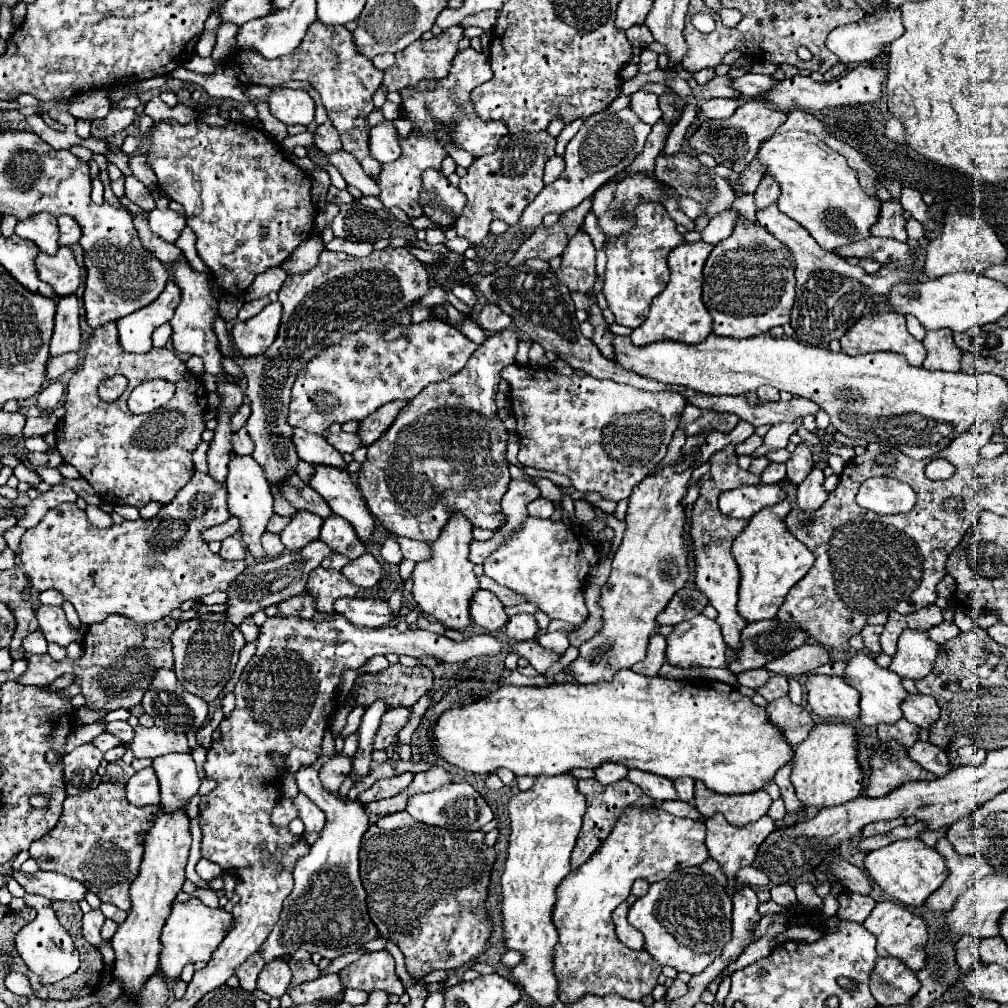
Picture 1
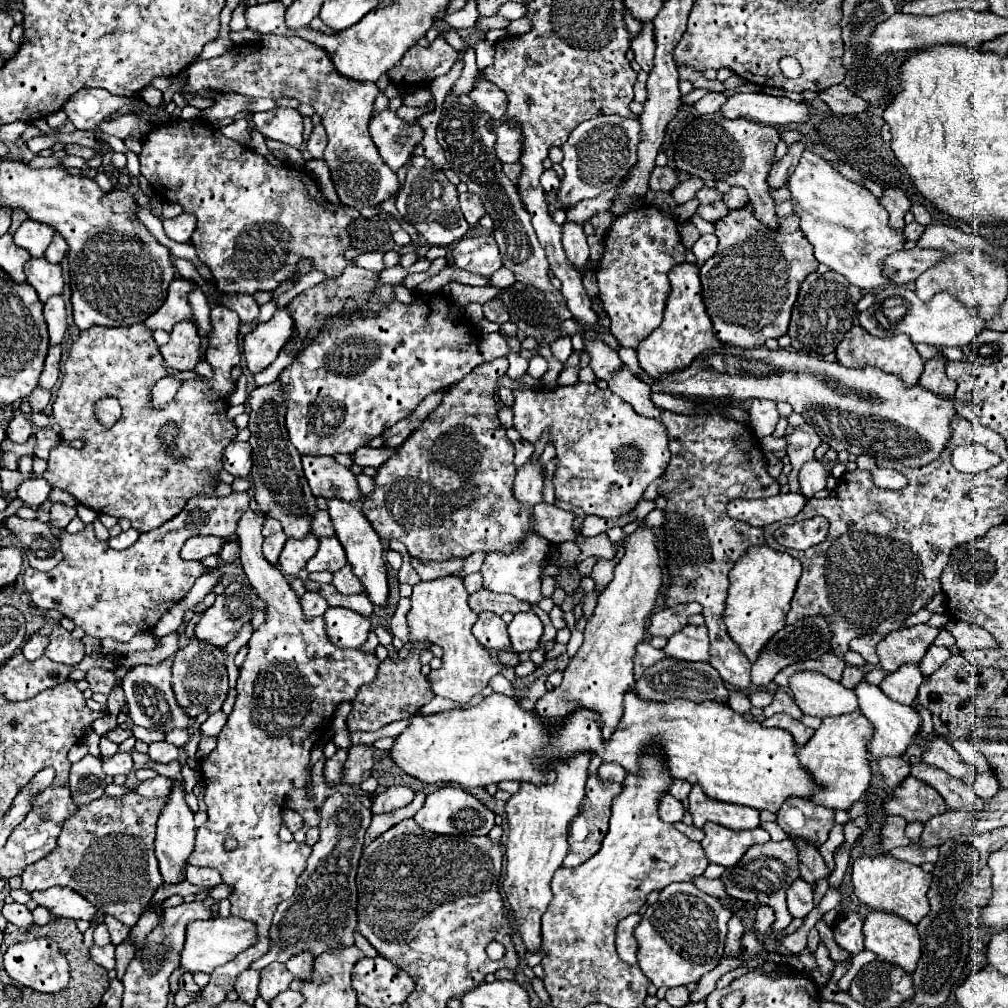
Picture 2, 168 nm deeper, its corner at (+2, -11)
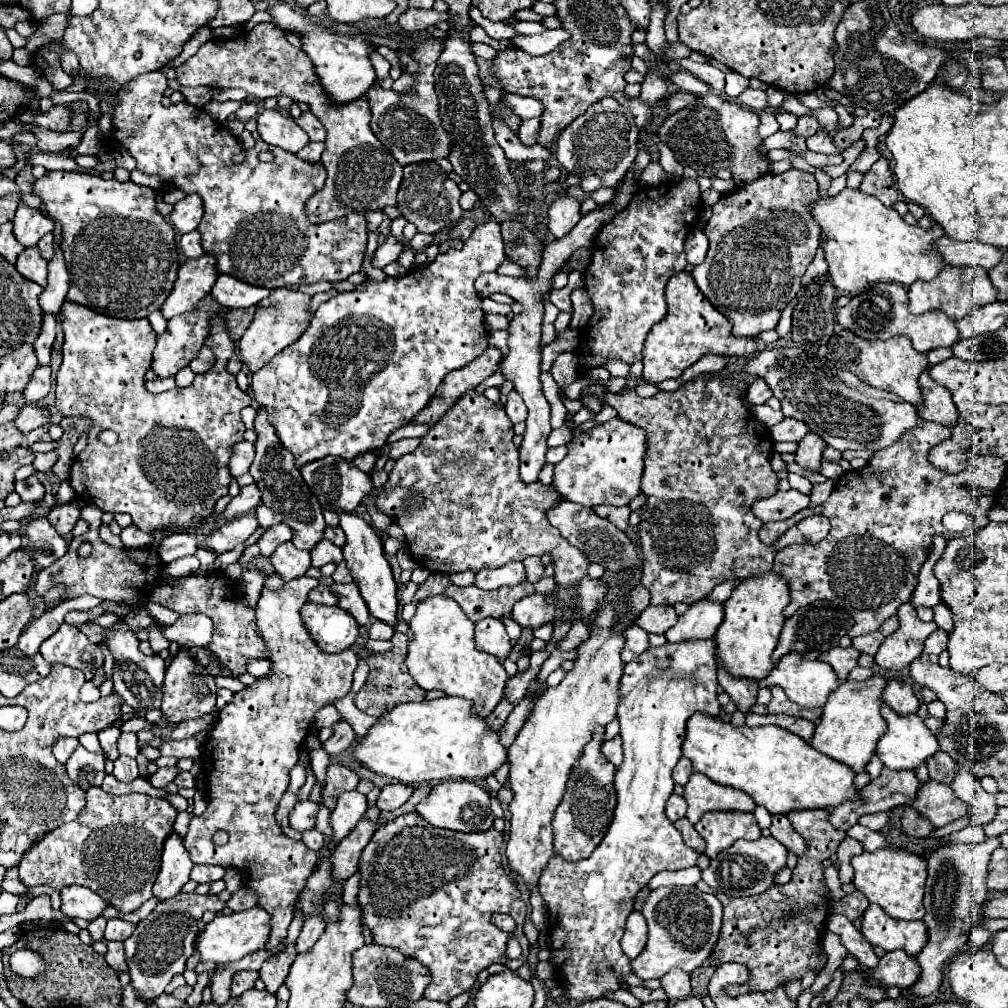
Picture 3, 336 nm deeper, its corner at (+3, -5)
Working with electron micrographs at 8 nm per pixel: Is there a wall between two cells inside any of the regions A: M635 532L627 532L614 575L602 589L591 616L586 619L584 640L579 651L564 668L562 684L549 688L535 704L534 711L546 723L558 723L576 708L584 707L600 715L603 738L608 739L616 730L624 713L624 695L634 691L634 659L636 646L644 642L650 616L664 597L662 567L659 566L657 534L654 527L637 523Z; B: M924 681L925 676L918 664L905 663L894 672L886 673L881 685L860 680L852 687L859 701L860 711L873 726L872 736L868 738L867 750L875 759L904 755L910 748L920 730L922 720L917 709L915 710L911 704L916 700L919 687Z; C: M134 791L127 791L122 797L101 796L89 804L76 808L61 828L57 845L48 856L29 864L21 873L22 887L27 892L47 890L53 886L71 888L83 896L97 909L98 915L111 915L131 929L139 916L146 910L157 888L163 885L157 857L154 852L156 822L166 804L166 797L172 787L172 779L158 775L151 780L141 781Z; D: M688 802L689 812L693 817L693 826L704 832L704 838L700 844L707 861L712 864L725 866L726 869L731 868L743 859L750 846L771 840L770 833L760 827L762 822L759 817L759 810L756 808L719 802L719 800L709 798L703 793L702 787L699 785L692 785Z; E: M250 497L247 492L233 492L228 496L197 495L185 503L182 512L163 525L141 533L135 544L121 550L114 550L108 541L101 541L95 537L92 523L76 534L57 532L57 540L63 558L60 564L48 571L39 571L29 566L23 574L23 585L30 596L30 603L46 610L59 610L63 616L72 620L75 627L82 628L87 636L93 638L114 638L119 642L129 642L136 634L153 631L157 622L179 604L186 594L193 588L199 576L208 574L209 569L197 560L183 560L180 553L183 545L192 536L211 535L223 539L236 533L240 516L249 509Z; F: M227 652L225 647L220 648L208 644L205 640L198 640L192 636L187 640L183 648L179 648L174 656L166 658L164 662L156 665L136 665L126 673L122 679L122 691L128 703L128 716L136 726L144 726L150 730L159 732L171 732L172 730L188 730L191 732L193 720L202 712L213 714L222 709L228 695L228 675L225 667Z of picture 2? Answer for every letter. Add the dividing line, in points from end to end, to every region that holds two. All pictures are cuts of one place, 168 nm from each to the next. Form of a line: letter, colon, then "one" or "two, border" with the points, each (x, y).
A: one
B: two, border (879, 685), (888, 697), (910, 705)
C: two, border (133, 791), (149, 798), (165, 798)
D: two, border (759, 827), (738, 830), (731, 829), (714, 821), (708, 821), (701, 828)
E: one
F: two, border (174, 656), (171, 662), (171, 688), (178, 703), (194, 718)

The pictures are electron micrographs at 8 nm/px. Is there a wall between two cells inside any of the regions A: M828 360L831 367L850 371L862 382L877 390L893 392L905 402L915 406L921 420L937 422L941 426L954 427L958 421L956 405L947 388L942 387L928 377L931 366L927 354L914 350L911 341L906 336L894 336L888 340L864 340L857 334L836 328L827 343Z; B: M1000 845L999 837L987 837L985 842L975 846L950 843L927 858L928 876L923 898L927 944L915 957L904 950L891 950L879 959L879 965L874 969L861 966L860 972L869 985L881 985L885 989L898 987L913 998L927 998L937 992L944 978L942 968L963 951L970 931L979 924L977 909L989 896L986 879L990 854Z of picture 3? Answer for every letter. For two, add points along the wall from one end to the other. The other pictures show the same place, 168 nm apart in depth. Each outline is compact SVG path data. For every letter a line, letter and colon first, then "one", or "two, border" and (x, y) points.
A: two, border (927, 371), (924, 371), (918, 378), (922, 404), (917, 409)
B: two, border (915, 957), (920, 969), (920, 976), (908, 991)

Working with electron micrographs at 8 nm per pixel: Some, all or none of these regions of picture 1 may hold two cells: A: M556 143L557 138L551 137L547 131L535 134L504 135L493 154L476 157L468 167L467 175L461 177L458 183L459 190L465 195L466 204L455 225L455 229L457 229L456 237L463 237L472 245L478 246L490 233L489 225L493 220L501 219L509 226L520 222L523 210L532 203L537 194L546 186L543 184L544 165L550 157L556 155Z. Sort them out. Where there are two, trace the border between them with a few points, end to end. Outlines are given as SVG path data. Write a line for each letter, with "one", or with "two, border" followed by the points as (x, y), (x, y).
A: one

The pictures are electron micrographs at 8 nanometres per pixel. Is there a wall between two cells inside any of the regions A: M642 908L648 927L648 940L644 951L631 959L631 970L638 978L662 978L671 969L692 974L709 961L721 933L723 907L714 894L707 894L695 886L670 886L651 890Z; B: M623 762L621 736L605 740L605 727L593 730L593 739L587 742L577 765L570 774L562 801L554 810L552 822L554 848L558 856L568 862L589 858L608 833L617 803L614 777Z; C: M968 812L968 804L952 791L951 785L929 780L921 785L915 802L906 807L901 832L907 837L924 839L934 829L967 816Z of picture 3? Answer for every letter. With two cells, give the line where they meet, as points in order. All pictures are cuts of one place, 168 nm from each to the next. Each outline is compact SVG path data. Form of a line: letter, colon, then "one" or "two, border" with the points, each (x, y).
A: one
B: two, border (605, 740), (601, 744), (601, 754), (616, 767)
C: two, border (911, 806), (924, 816), (935, 828)

